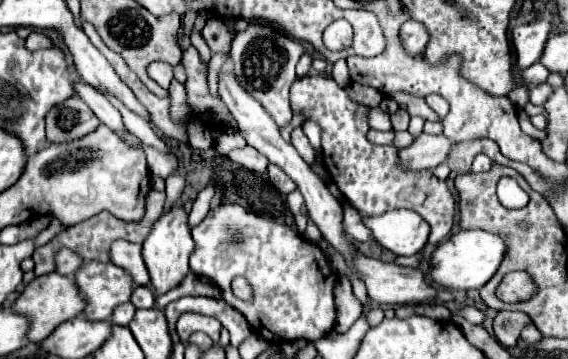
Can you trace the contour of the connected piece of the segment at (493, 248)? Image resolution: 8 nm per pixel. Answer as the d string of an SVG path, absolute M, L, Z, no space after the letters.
M460 230L450 236L444 244L440 244L432 254L432 278L436 284L442 284L450 290L470 290L482 288L500 268L504 254L508 252L508 244L502 236L486 230Z

